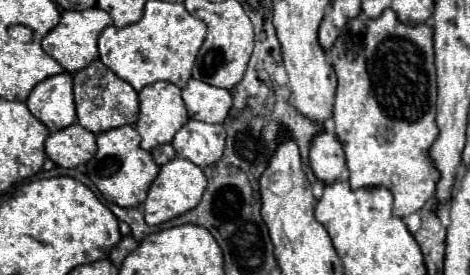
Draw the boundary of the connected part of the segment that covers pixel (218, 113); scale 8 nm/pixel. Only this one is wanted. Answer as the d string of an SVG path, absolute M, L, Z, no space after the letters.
M198 79L188 81L188 85L182 89L182 99L188 112L188 121L196 119L222 127L232 107L232 95L228 89L218 89Z

